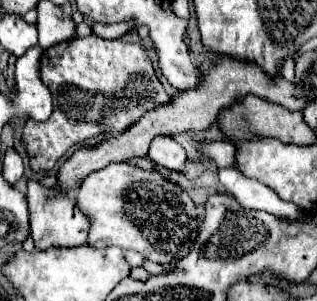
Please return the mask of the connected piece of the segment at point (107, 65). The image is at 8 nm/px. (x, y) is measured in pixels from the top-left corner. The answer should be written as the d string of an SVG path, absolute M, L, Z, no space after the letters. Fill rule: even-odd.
M95 34L73 38L45 50L41 58L41 80L53 94L53 114L47 122L27 120L23 126L23 148L33 172L49 172L73 146L99 134L121 134L145 112L169 104L171 96L159 82L147 48L139 42L103 40Z

